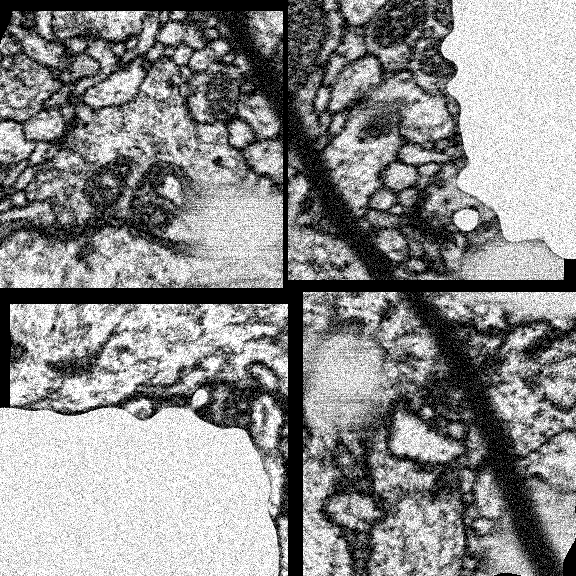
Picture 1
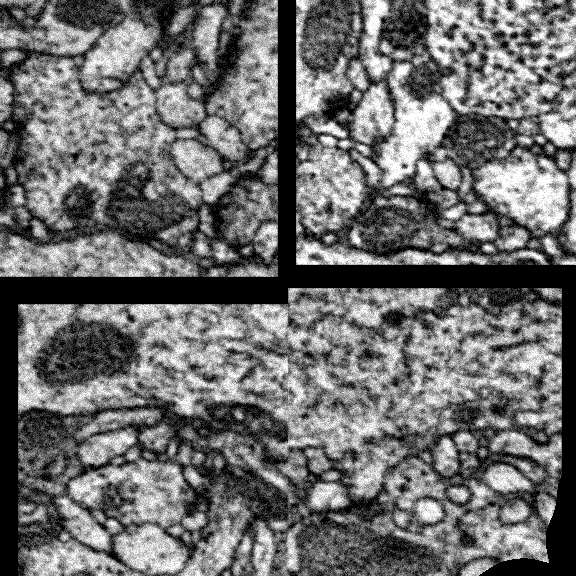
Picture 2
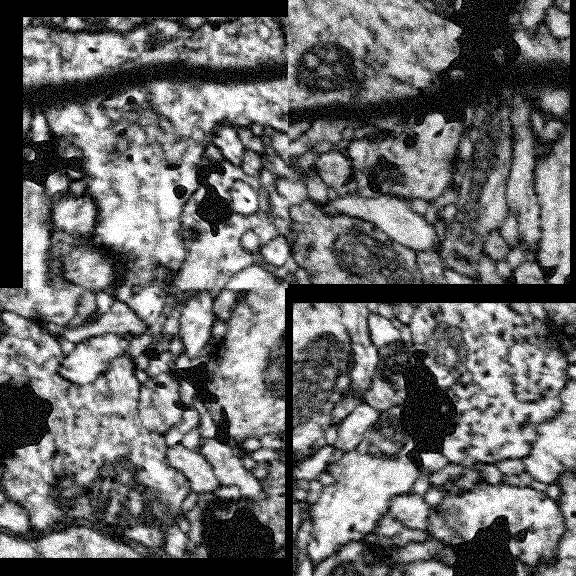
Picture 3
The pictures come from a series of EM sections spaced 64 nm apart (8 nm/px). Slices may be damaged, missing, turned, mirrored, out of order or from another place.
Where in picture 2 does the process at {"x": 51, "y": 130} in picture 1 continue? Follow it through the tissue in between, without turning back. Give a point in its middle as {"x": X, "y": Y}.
{"x": 0, "y": 145}

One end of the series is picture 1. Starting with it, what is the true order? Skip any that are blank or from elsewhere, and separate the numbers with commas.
1, 3, 2

